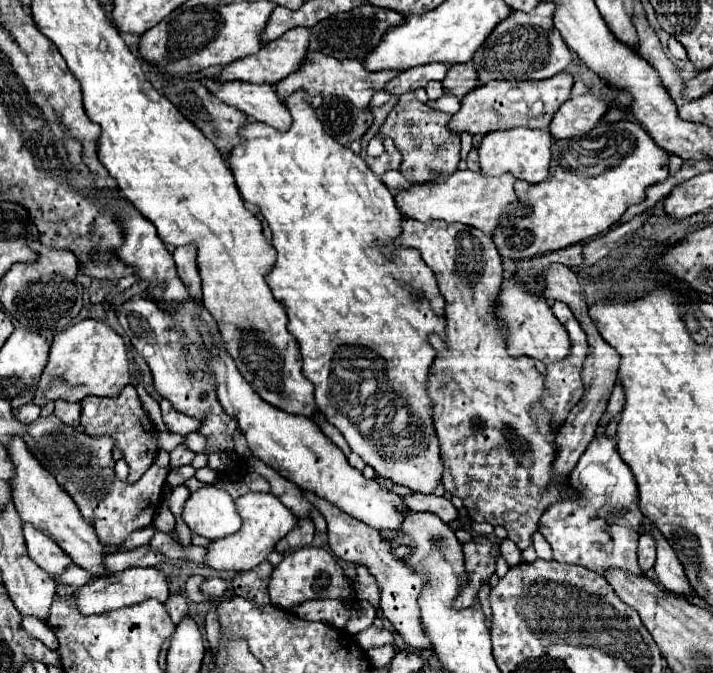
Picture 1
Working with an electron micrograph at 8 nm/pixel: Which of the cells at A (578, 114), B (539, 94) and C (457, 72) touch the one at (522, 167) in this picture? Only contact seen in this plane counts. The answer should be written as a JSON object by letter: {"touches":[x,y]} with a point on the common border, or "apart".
{"A":{"touches":[550,135]},"B":{"touches":[515,128]},"C":"apart"}

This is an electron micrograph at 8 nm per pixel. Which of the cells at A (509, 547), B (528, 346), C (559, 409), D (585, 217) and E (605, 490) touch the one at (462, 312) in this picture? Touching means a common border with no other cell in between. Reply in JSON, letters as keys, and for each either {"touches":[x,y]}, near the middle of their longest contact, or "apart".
{"A":{"touches":[514,543]},"B":{"touches":[498,301]},"C":{"touches":[544,407]},"D":{"touches":[496,247]},"E":{"touches":[559,500]}}

